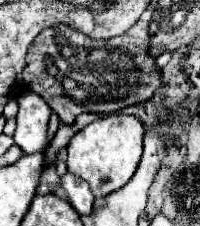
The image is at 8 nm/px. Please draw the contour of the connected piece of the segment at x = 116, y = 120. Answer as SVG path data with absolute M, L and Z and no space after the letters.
M115 112L97 118L71 138L67 146L69 152L67 168L71 174L87 180L95 196L107 196L123 188L133 178L143 154L143 136L145 136L145 126L133 114Z

